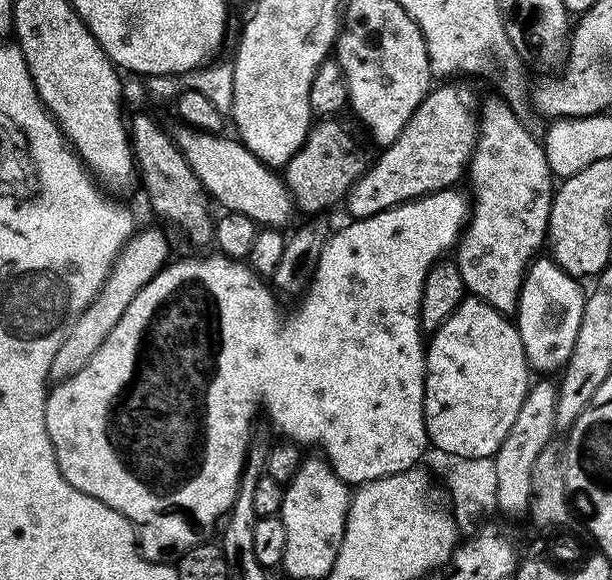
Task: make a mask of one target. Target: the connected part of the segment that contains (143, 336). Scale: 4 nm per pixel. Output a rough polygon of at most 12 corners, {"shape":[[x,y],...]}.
{"shape":[[471,202],[324,239],[305,303],[170,261],[45,399],[149,562],[228,515],[262,402],[344,482],[414,469],[421,297]]}

